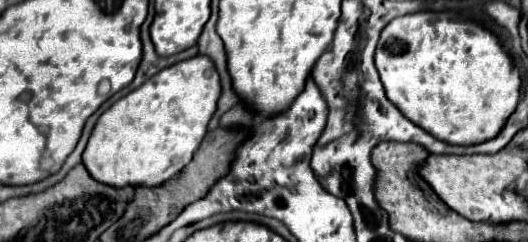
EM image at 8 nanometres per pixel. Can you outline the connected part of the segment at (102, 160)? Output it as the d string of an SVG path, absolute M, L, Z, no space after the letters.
M197 54L193 58L181 60L151 76L145 84L117 100L107 112L101 114L85 148L83 164L87 166L89 174L93 174L93 178L109 186L159 186L191 162L195 150L207 134L207 126L217 110L219 96L221 78L209 56Z

